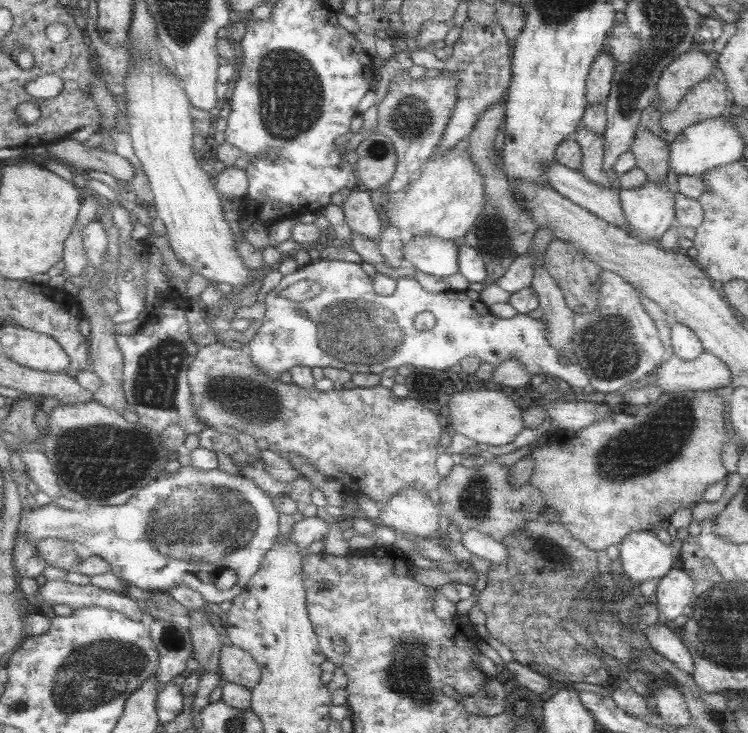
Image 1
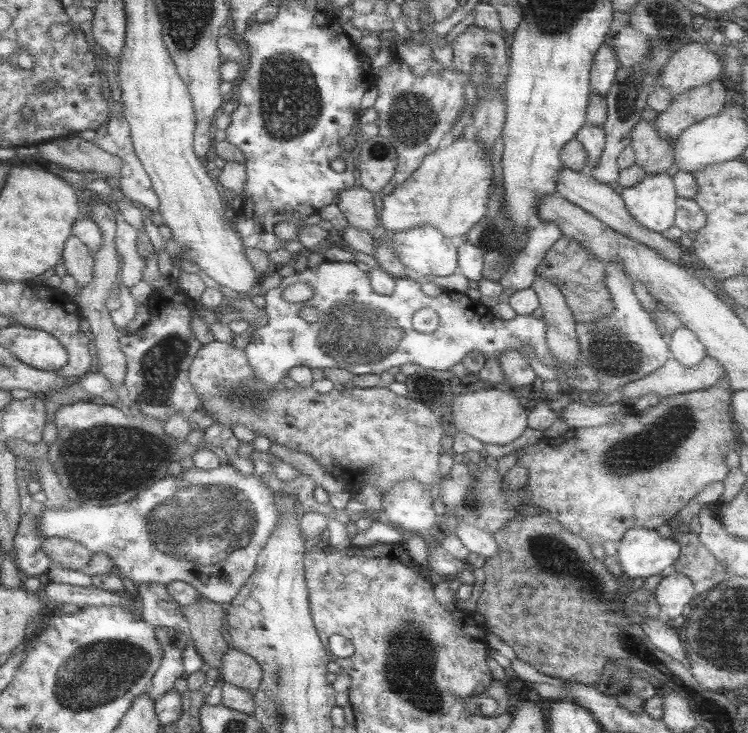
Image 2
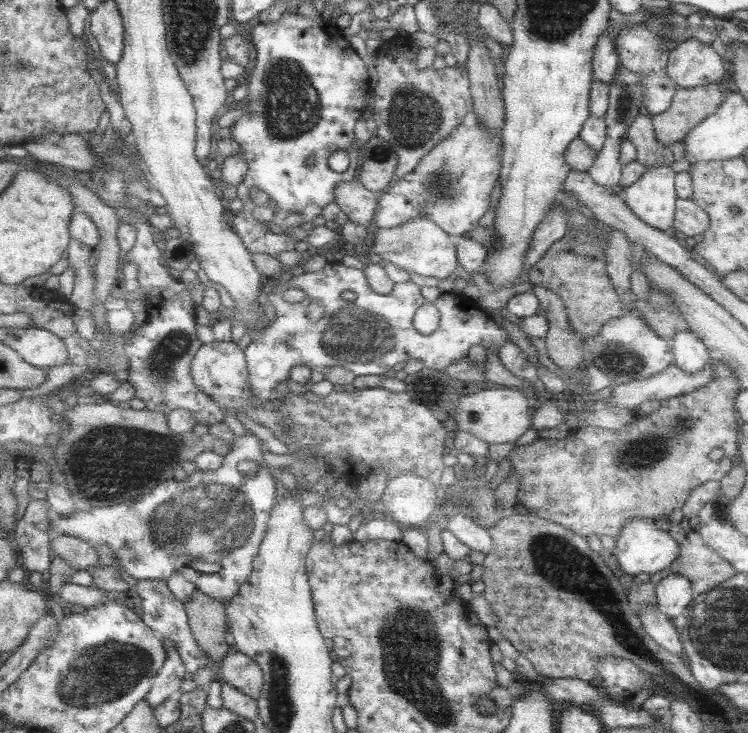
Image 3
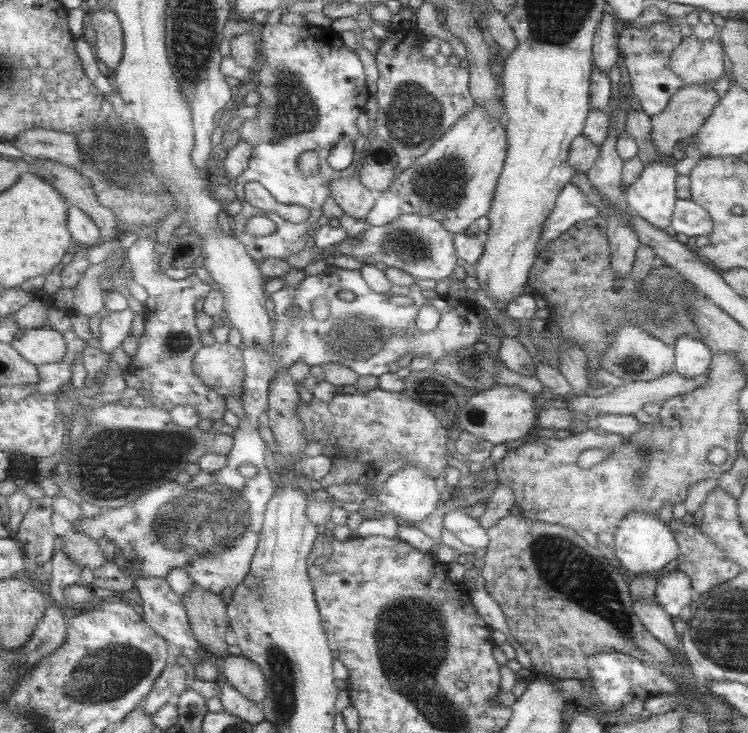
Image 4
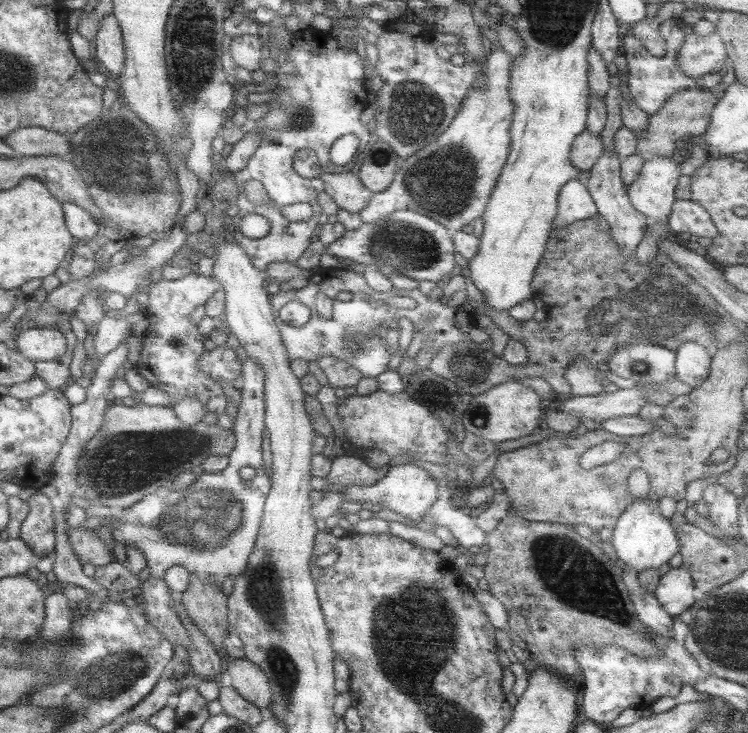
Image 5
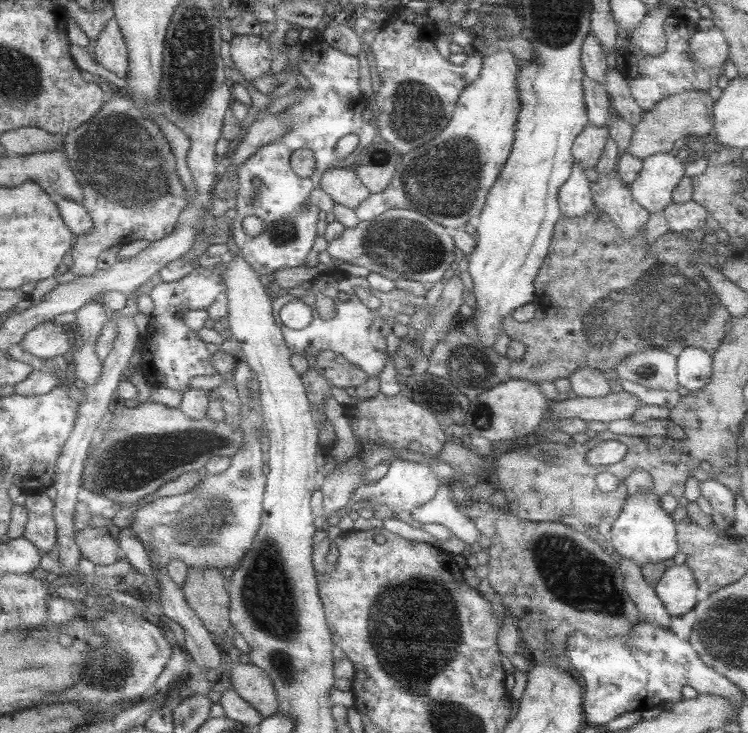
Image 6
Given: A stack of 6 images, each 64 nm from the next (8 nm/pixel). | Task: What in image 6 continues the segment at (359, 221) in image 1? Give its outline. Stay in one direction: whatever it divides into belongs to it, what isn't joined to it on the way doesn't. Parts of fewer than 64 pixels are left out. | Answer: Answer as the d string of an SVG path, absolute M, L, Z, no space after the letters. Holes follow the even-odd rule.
M333 168L327 170L321 178L321 190L325 190L337 204L347 206L351 210L359 208L365 200L373 196L369 186L361 182L357 170L353 168Z

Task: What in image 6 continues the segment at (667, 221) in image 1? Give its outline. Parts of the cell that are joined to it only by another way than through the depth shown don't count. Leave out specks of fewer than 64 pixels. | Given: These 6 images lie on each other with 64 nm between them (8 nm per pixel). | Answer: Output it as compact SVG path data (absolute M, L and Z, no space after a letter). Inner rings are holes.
M657 152L643 158L643 168L639 170L629 192L633 200L647 212L663 214L671 204L673 188L685 176L687 164L675 156L675 152Z

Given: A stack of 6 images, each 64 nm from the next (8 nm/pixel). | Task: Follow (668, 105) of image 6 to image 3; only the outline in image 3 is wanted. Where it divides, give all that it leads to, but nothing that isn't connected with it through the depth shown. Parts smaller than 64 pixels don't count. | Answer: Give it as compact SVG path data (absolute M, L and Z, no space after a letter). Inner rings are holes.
M717 84L677 88L669 108L661 114L649 116L655 130L655 140L667 148L673 142L683 142L699 122L717 110L717 106L723 102L723 96L725 94L719 92Z

